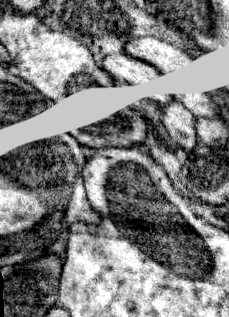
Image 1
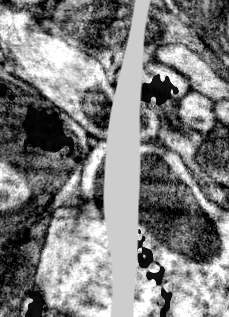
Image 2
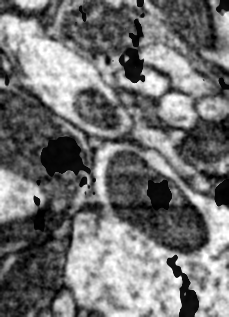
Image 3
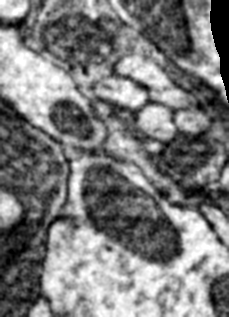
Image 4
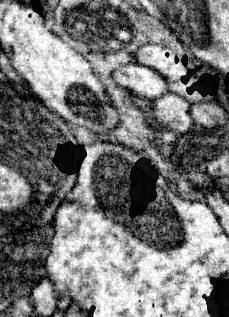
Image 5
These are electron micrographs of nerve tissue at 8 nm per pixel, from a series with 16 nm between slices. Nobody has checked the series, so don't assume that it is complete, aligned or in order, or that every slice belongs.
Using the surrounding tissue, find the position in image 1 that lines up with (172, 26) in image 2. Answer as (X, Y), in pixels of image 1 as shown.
(139, 20)

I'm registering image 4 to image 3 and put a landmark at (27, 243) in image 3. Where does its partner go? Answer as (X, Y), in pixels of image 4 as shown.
(3, 253)

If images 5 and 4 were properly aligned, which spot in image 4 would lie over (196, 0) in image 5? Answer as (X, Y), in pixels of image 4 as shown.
(174, 8)

